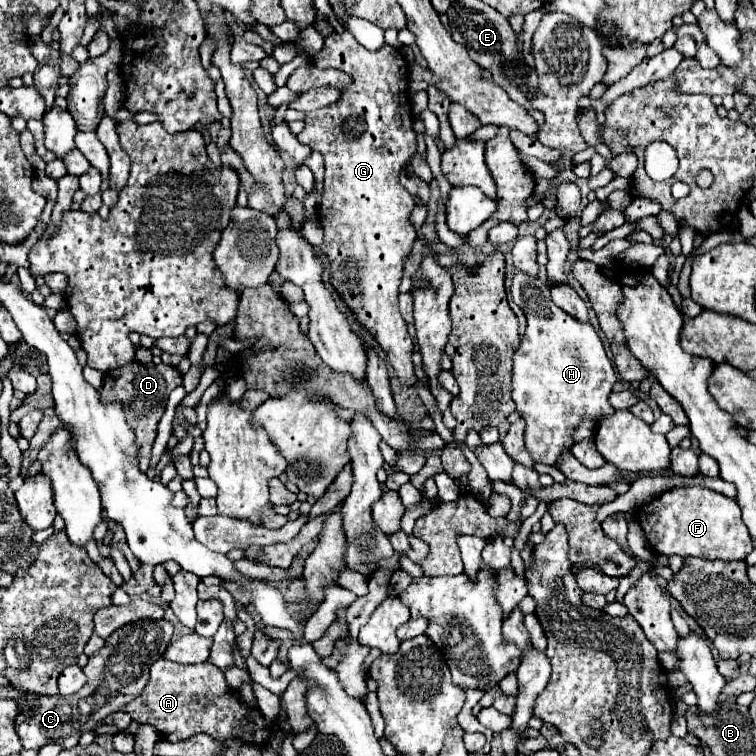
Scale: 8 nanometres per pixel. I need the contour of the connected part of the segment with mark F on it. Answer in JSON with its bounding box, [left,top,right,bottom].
[637,487,753,561]

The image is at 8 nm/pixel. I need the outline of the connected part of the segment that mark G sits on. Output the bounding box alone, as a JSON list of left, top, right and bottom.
[297,33,417,387]

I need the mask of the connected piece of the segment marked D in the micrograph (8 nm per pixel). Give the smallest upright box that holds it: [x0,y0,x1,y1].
[101,361,181,473]

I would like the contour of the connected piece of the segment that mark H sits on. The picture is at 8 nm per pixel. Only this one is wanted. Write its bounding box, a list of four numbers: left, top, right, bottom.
[511,269,617,465]

